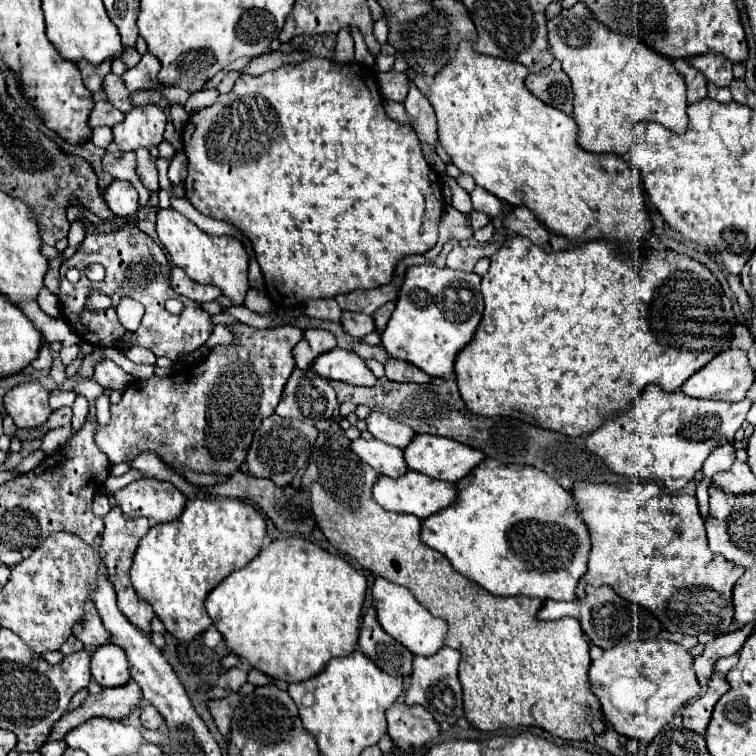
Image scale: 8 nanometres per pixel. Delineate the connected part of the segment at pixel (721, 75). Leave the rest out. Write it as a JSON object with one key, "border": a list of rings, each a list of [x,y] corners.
{"border":[[[705,53],[705,55],[695,55],[685,59],[689,65],[699,69],[711,83],[719,87],[727,87],[733,81],[733,71],[731,71],[731,61],[721,55],[721,53]]]}

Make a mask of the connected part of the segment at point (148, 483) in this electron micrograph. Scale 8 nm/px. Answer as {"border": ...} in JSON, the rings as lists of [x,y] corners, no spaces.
{"border":[[[139,479],[115,493],[115,503],[125,517],[149,517],[155,523],[177,519],[185,501],[185,495],[177,487],[157,479]]]}

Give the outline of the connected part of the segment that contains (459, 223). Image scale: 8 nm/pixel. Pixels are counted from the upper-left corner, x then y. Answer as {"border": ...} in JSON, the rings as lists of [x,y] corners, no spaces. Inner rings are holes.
{"border":[[[447,207],[441,217],[441,223],[439,223],[439,243],[445,245],[453,239],[463,241],[463,239],[471,239],[471,237],[473,237],[473,231],[469,227],[469,217],[459,213],[453,207]]]}

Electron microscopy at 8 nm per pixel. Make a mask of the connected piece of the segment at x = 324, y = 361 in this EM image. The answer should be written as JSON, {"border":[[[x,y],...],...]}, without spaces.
{"border":[[[339,347],[315,357],[311,369],[329,381],[341,381],[359,387],[373,387],[377,381],[377,377],[357,353]]]}

